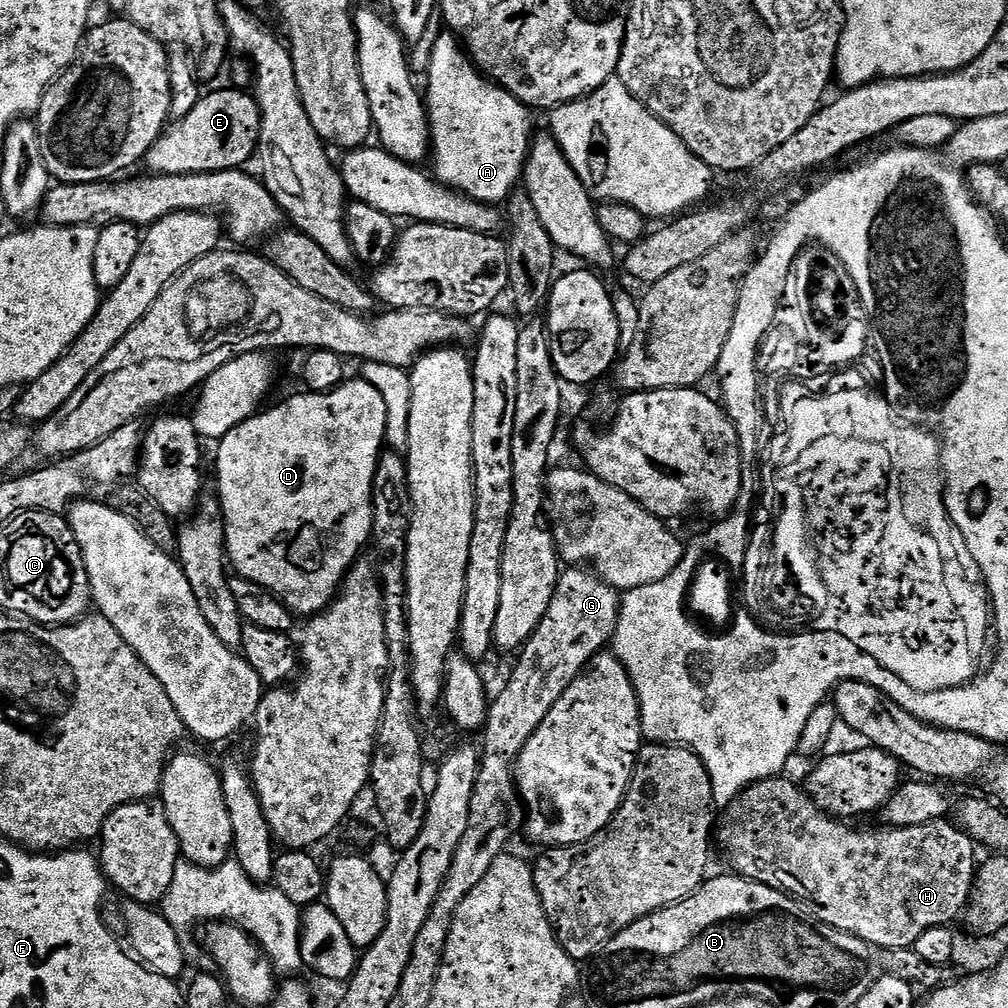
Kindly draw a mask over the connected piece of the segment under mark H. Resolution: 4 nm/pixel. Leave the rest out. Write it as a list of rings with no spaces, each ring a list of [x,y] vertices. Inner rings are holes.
[[[773,778],[771,780],[759,780],[757,784],[752,784],[742,793],[740,799],[736,801],[732,812],[728,816],[728,821],[724,824],[724,829],[719,829],[718,840],[724,843],[724,848],[728,851],[728,860],[732,863],[731,871],[737,876],[744,876],[748,880],[758,882],[762,886],[770,886],[782,894],[786,894],[791,900],[796,901],[817,924],[837,928],[840,932],[845,932],[851,936],[856,936],[871,944],[873,949],[887,950],[890,948],[911,948],[916,945],[918,938],[926,934],[934,926],[948,926],[953,922],[956,915],[965,911],[968,895],[972,893],[972,883],[976,880],[976,869],[978,859],[976,860],[976,851],[978,845],[959,823],[945,818],[935,820],[926,826],[910,826],[909,828],[889,828],[879,826],[880,828],[847,828],[843,819],[830,816],[822,811],[815,804],[811,796],[803,787],[800,788],[792,780],[785,778]]]

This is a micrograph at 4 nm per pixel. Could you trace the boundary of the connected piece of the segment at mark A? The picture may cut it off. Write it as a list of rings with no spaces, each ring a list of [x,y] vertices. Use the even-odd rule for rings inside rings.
[[[455,35],[440,36],[432,44],[432,57],[428,60],[428,92],[426,88],[426,107],[428,110],[428,125],[432,131],[432,151],[430,153],[430,164],[436,167],[434,176],[439,183],[446,188],[453,188],[461,192],[464,196],[469,196],[472,200],[480,200],[483,204],[500,206],[505,203],[508,196],[521,183],[524,166],[528,163],[528,152],[532,149],[534,131],[532,132],[532,116],[528,105],[524,104],[514,94],[510,94],[501,88],[499,84],[488,79],[475,64],[472,63],[467,51],[462,47],[461,41]]]

